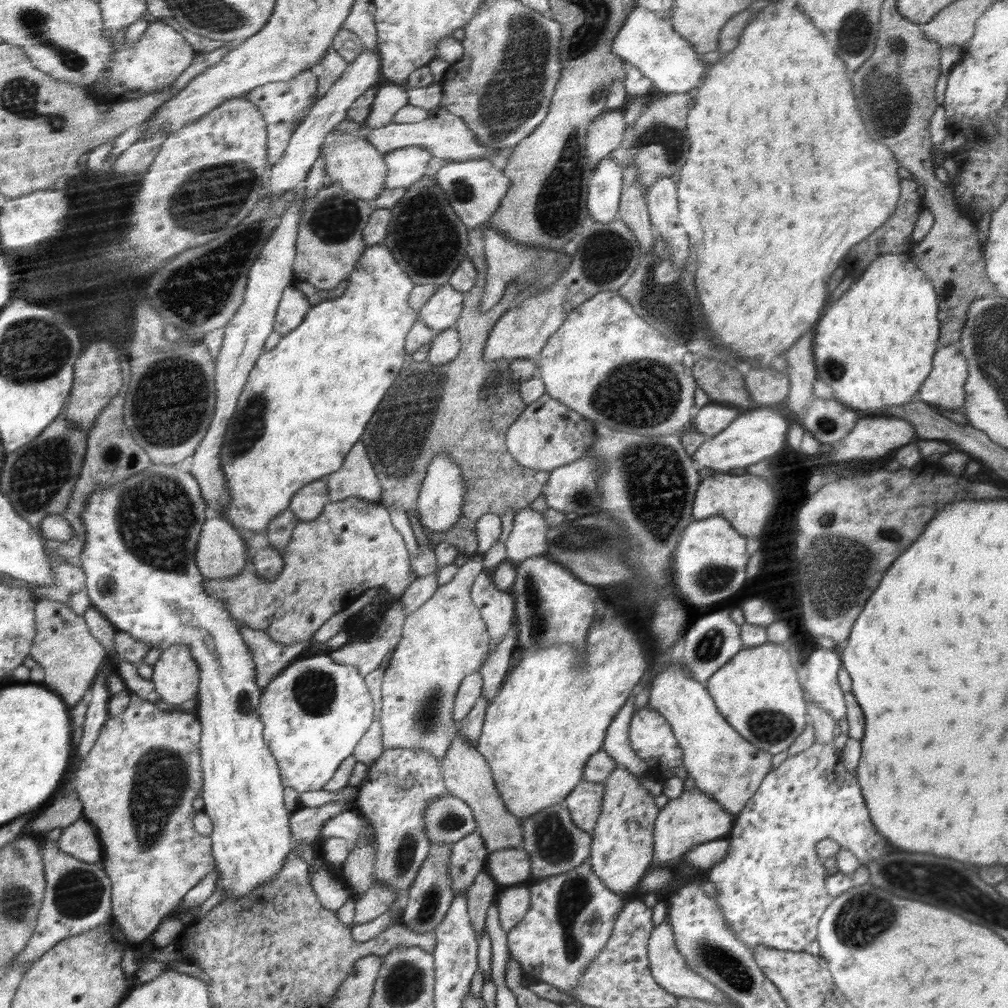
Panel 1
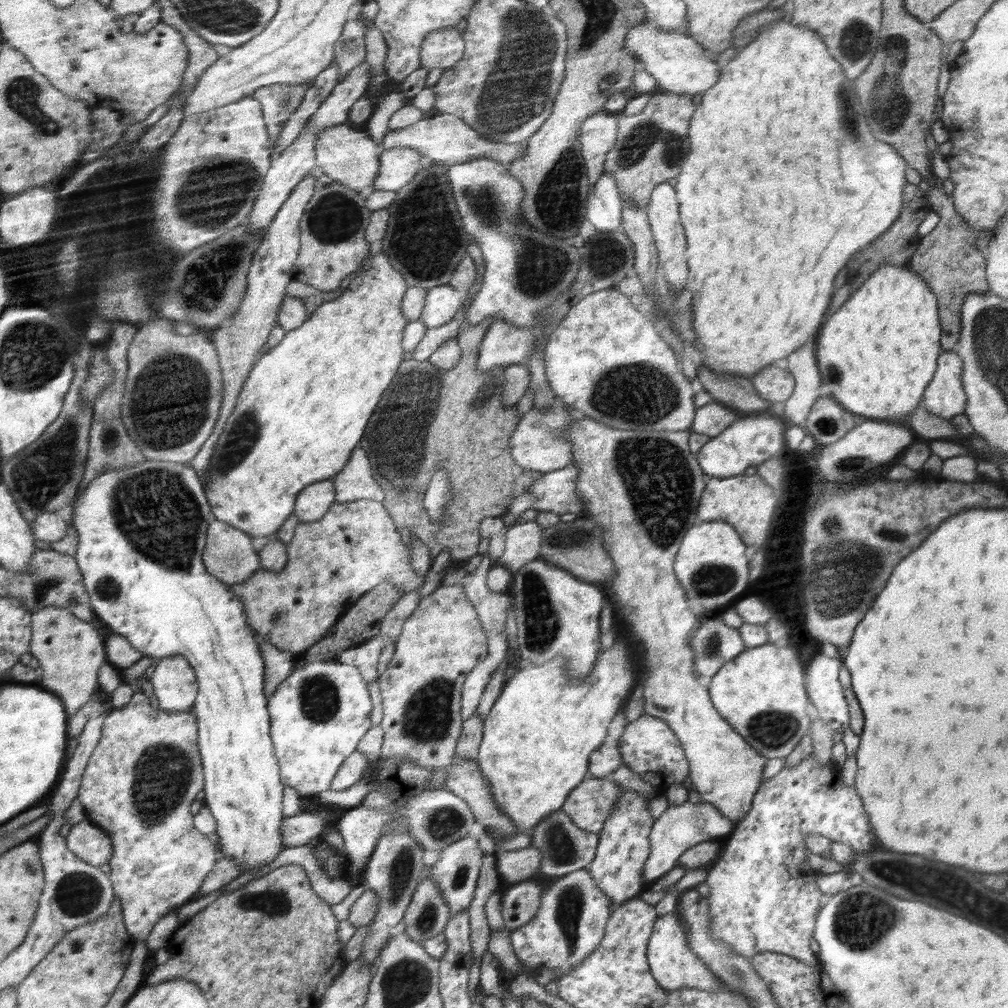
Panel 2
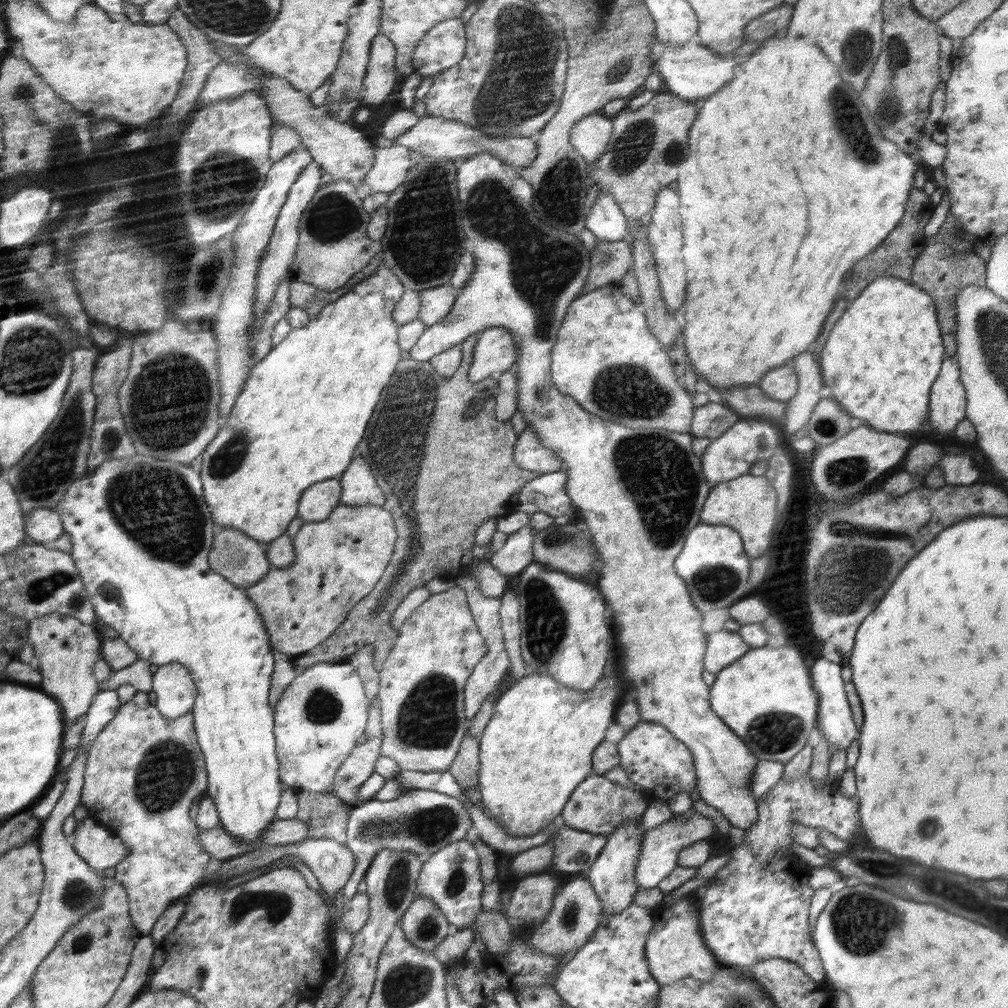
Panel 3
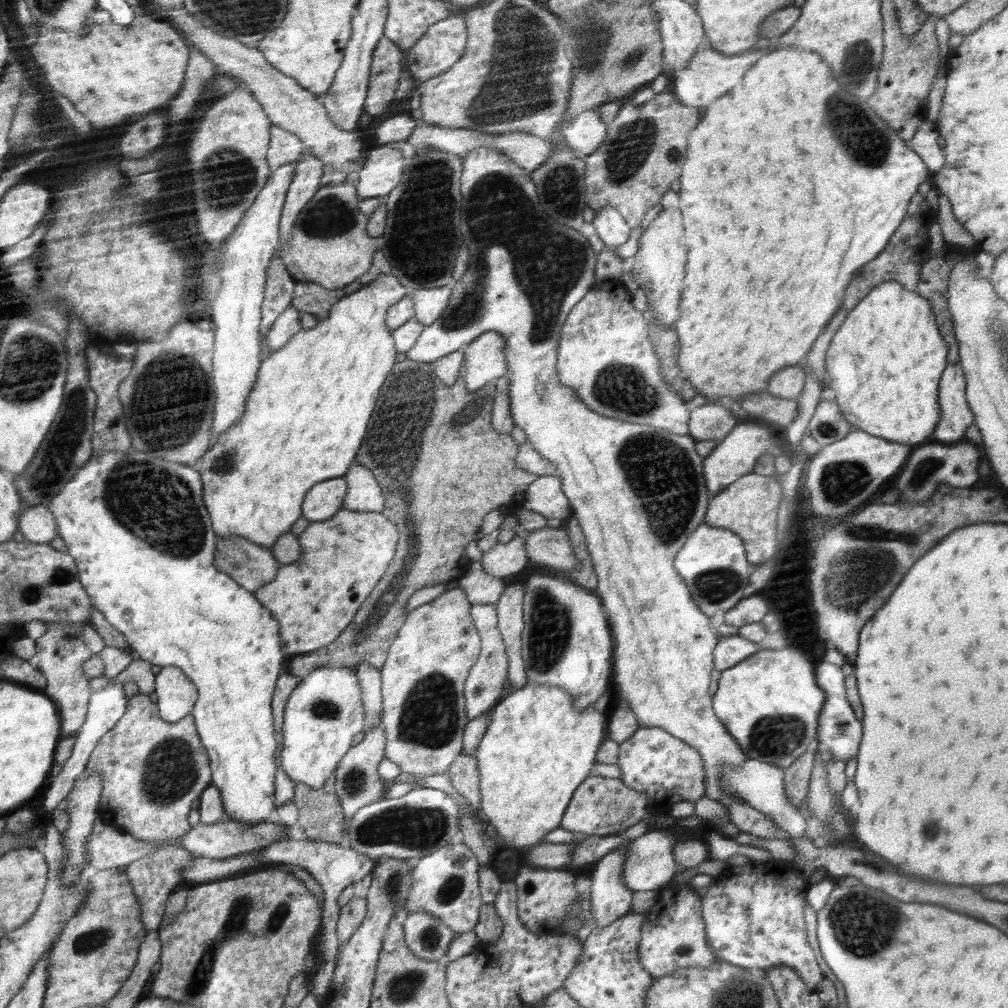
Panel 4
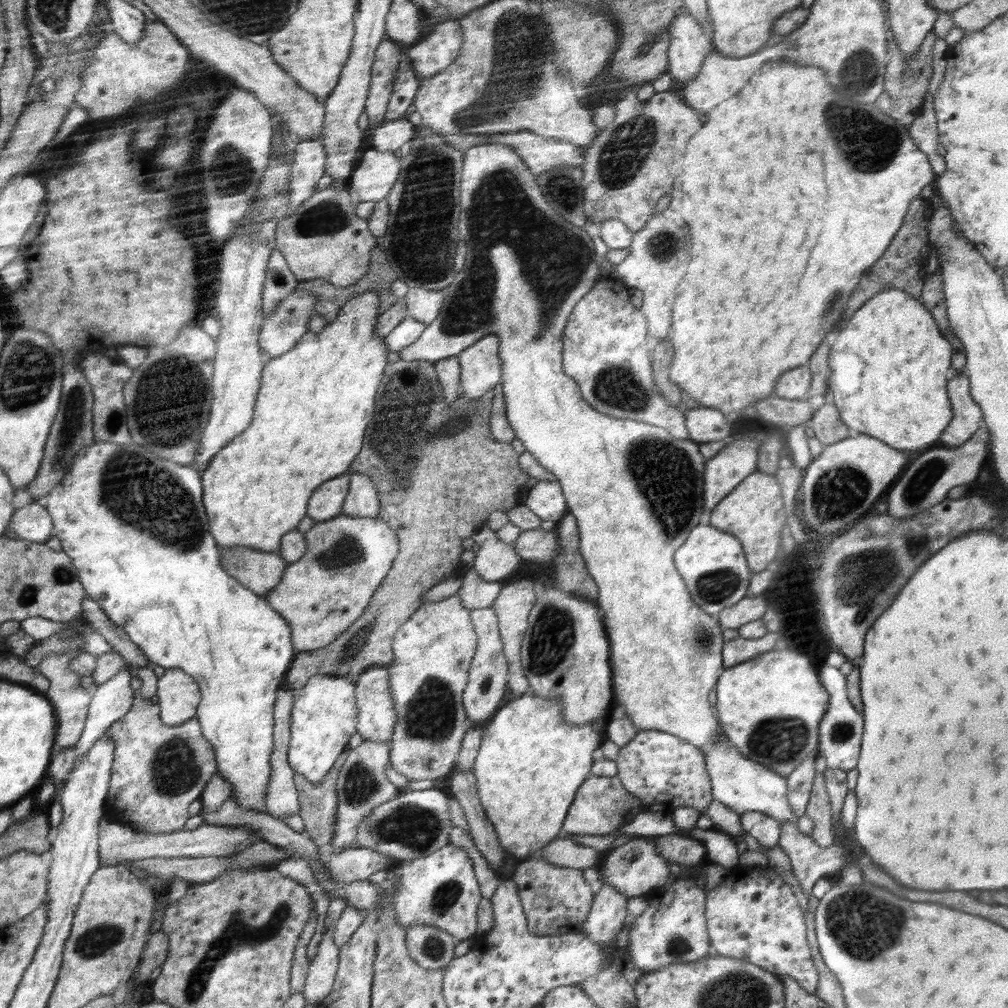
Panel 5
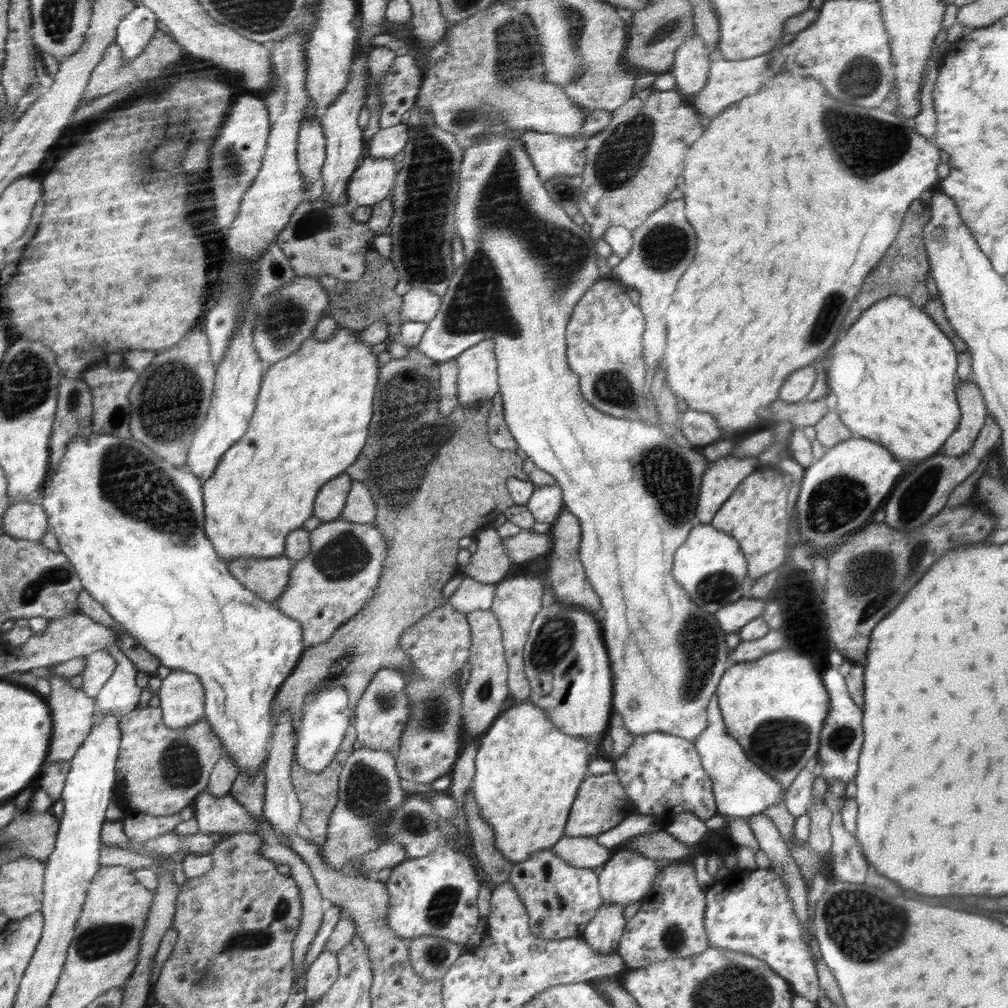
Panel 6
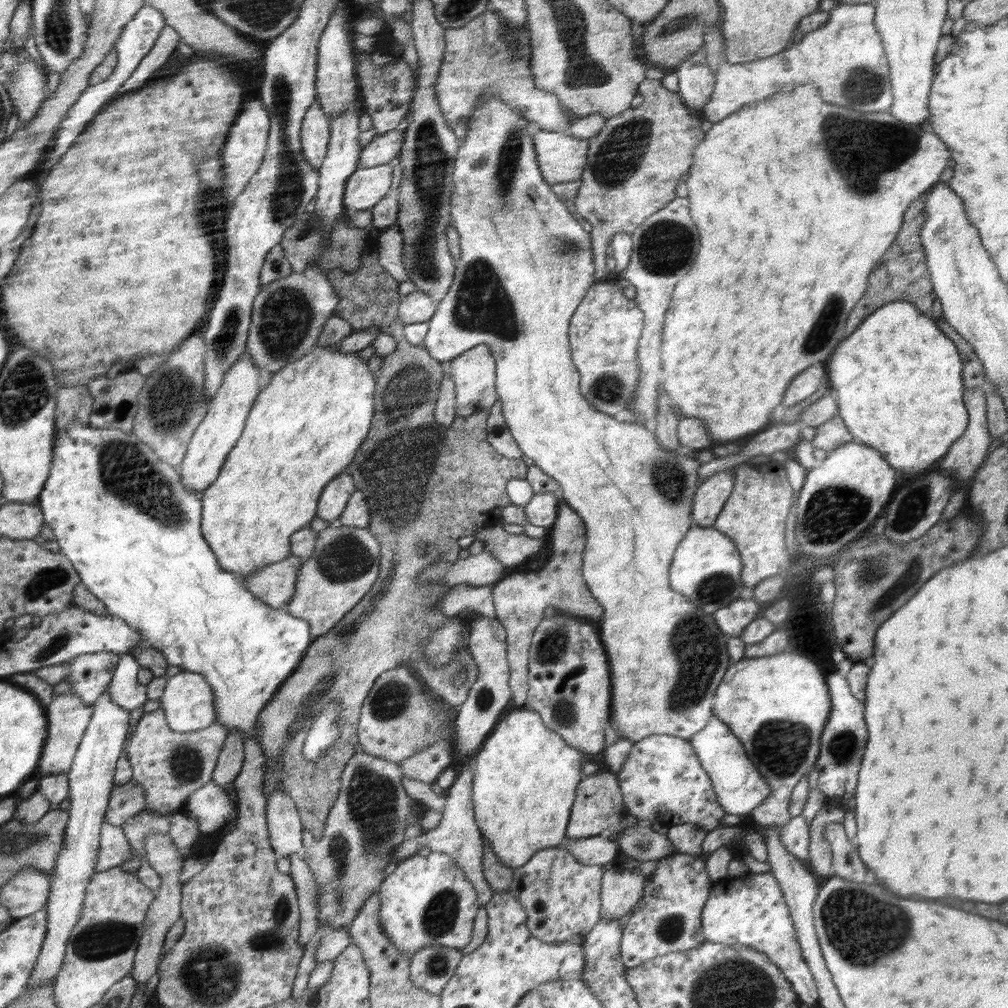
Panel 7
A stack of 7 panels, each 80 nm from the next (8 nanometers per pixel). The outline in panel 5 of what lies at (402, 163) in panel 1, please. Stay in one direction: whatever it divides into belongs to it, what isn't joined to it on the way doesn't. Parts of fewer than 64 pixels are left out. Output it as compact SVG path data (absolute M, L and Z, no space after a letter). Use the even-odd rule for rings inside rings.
M368 149L360 166L349 182L351 198L357 205L362 201L379 201L391 192L400 177L400 164L394 151Z

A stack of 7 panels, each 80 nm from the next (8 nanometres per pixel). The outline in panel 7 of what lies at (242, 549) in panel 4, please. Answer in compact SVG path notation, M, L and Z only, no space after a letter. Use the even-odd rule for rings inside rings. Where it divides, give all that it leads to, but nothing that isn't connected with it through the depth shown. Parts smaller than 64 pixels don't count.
M288 556L284 562L264 566L241 581L257 599L268 606L285 609L288 602L292 602L299 570L306 560L307 557Z

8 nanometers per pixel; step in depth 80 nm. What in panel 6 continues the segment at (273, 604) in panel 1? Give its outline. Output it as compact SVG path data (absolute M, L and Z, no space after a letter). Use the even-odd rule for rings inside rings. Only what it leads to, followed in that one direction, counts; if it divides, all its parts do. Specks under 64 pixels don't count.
M342 517L335 521L320 524L319 528L310 532L310 550L309 553L297 563L294 564L290 576L288 590L284 592L282 598L274 603L284 615L298 619L303 625L303 646L306 650L314 645L326 642L351 618L356 617L364 609L381 580L385 558L389 548L384 542L384 536L381 536L378 525L374 522L370 524L360 524L357 522L348 522Z

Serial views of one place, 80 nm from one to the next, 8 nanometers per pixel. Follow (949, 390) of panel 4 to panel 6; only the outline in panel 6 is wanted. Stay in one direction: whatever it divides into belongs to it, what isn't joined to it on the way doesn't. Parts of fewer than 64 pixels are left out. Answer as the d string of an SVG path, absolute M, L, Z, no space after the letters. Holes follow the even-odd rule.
M960 381L955 386L955 393L961 417L957 429L940 450L949 457L959 457L971 449L988 417L982 393L972 381Z

